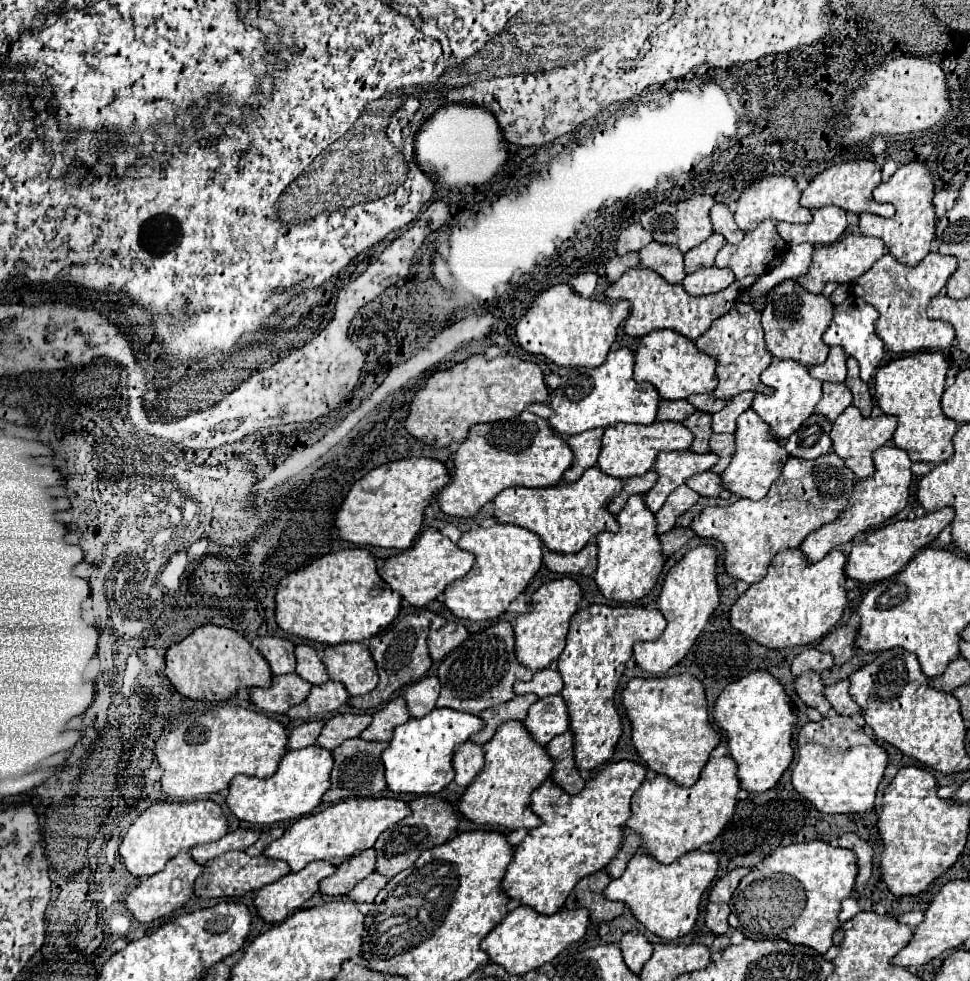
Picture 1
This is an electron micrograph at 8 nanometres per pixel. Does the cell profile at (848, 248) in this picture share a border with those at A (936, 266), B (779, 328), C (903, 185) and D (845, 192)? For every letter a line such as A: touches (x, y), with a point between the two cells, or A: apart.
A: touches (868, 269)
B: touches (804, 288)
C: touches (876, 237)
D: apart

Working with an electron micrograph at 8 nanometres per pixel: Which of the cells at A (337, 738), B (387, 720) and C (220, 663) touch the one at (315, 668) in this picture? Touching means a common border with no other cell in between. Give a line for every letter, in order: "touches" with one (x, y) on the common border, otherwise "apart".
A: apart
B: apart
C: apart

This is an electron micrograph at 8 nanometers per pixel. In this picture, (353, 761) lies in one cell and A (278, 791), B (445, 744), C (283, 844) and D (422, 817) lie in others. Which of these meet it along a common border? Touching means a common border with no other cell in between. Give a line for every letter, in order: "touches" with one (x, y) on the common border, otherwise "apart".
A: touches (329, 776)
B: touches (381, 765)
C: touches (354, 796)
D: apart

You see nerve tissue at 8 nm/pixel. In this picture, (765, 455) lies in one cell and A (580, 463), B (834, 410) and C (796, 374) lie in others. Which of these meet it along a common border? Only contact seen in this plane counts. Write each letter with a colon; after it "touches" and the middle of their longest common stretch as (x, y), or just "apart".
A: apart
B: apart
C: touches (765, 426)

